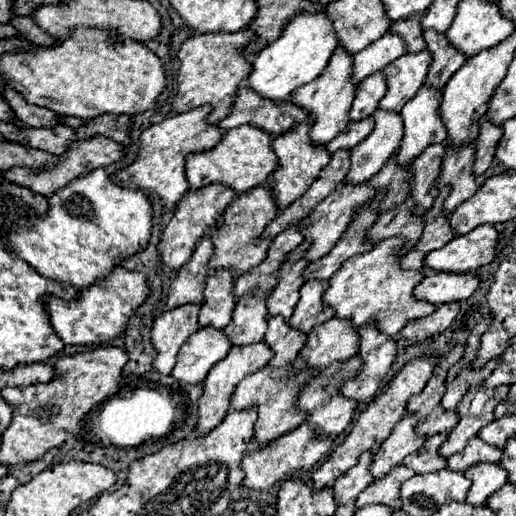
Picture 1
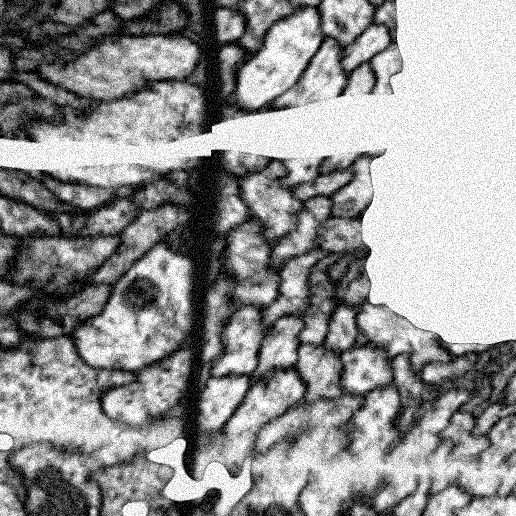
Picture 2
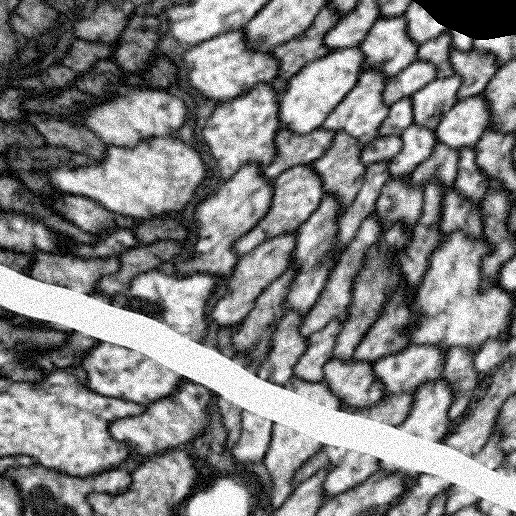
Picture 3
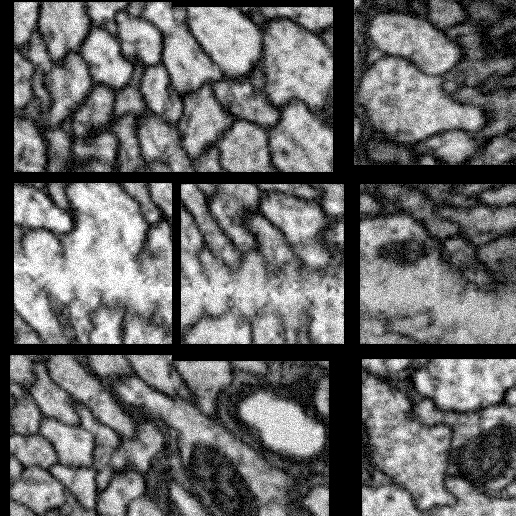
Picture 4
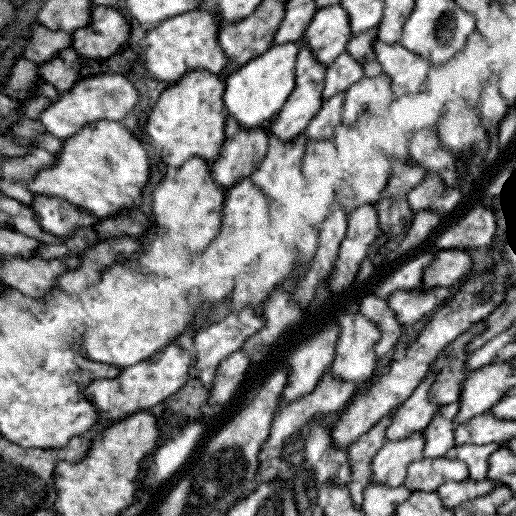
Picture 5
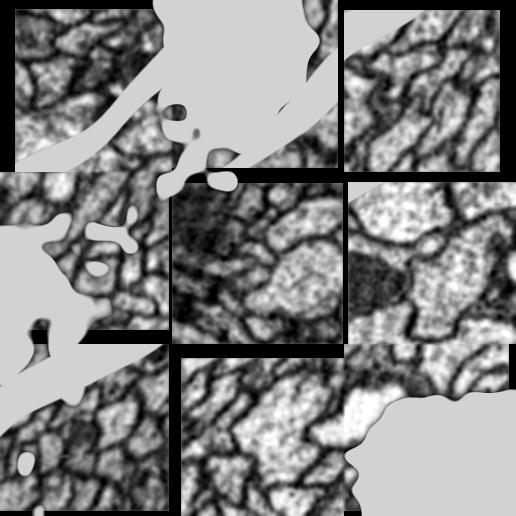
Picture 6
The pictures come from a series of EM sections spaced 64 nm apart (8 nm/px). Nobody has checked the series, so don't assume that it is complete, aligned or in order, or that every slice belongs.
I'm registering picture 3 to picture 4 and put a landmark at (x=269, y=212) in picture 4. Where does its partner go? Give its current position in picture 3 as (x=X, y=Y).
(x=289, y=256)

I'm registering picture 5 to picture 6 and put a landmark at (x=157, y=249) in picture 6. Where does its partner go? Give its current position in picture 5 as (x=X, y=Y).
(x=473, y=418)

